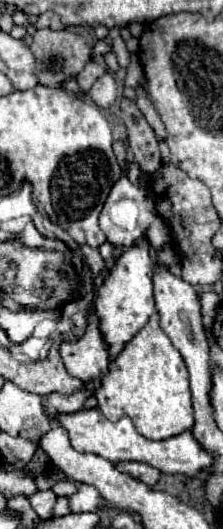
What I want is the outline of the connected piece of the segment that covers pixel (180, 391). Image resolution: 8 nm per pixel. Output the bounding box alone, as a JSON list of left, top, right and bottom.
[96,316,194,440]

